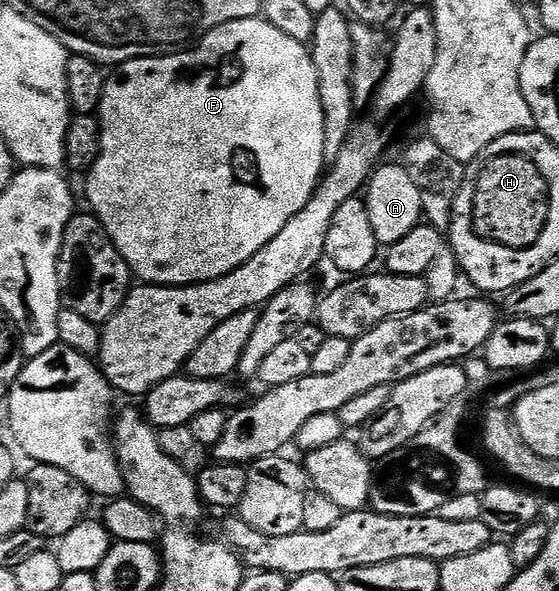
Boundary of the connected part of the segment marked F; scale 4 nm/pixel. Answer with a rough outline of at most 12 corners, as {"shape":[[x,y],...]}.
{"shape":[[263,17],[119,63],[91,213],[141,283],[234,272],[326,170]]}

